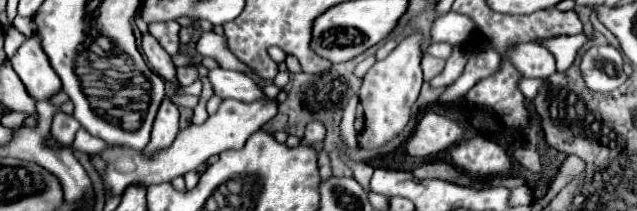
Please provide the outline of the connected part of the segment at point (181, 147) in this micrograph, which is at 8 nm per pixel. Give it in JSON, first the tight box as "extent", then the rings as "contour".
{"extent":[100,100,278,194],"contour":[[[224,100],[220,110],[214,116],[210,116],[200,126],[192,124],[190,128],[180,130],[176,142],[168,150],[162,150],[160,154],[156,154],[154,158],[144,158],[140,152],[136,152],[132,148],[104,150],[104,152],[100,152],[100,156],[108,162],[108,170],[104,174],[104,184],[114,194],[122,194],[130,184],[152,186],[152,184],[168,182],[168,180],[172,180],[176,176],[182,176],[188,170],[196,170],[210,156],[216,156],[216,154],[220,154],[224,150],[240,150],[246,144],[250,134],[260,130],[270,118],[276,116],[276,110],[278,110],[276,102],[250,102],[250,104],[244,104],[244,102],[236,102],[236,100]]]}

